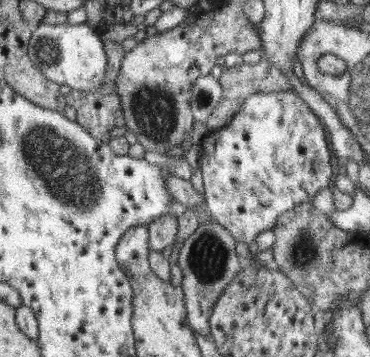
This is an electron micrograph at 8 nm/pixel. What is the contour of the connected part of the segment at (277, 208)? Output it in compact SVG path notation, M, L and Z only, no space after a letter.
M277 91L277 92L260 92L251 94L245 99L243 105L240 107L232 120L221 128L209 131L203 138L201 147L203 149L203 156L199 161L201 169L201 177L203 178L203 187L205 189L206 207L211 212L211 217L218 222L225 230L231 234L236 241L243 241L243 243L253 243L257 235L267 230L274 230L277 218L283 213L293 210L296 205L305 202L312 202L315 195L319 191L329 187L333 182L332 177L335 169L335 157L331 150L329 138L325 135L326 128L320 121L320 118L313 110L296 94L295 91Z

